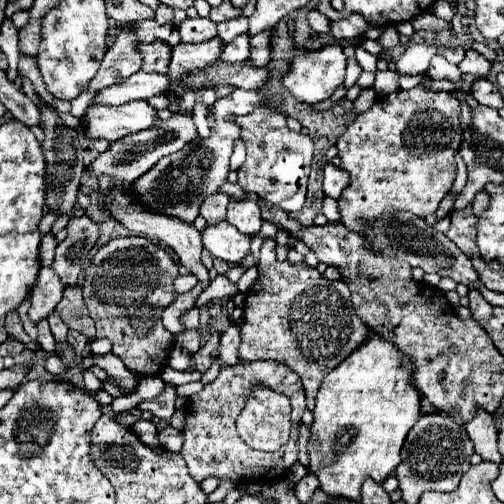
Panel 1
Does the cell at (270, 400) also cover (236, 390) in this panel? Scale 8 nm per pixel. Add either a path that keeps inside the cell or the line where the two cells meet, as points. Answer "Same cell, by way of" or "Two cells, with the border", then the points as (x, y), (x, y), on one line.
Two cells, with the border (290, 400), (287, 395), (275, 392), (267, 388), (267, 385), (255, 384), (252, 385), (251, 391), (248, 393), (247, 402), (245, 402), (241, 412)

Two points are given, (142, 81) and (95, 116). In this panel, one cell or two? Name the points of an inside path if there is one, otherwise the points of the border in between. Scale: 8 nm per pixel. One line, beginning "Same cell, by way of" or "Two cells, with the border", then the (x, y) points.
Two cells, with the border (92, 104), (104, 104), (114, 106), (128, 104), (131, 103), (133, 100), (147, 101)

